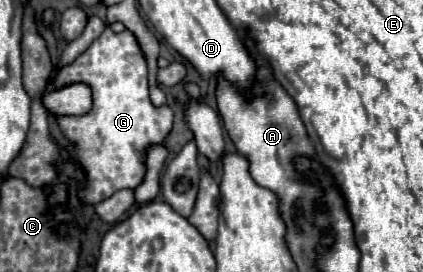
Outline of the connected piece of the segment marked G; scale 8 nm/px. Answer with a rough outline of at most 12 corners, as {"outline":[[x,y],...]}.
{"outline":[[105,28],[53,86],[91,88],[57,116],[73,144],[59,172],[95,206],[143,182],[173,110],[151,104],[147,60]]}

